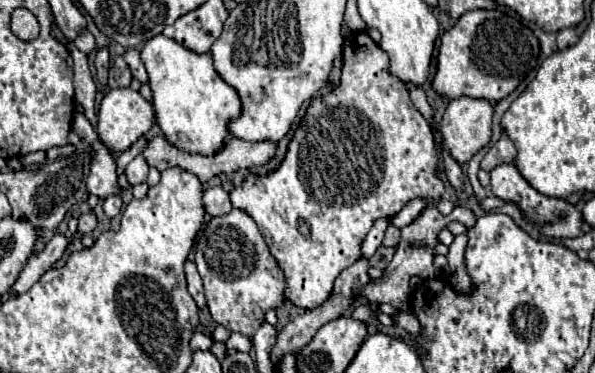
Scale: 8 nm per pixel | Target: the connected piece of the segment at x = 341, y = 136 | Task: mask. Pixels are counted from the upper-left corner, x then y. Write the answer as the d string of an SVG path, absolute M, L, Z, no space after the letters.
M353 31L345 37L345 43L343 43L343 71L341 71L341 83L339 87L335 87L331 93L327 93L325 97L315 97L311 107L307 109L305 117L301 119L299 127L295 129L295 135L287 147L287 153L285 153L285 159L279 163L277 169L273 169L271 173L267 175L253 175L249 173L243 181L243 185L239 189L233 189L231 191L231 203L233 207L245 211L259 227L261 235L265 237L273 257L277 259L279 267L283 269L285 273L285 279L287 279L287 297L291 303L295 303L297 307L303 307L303 309L315 309L319 307L323 301L329 299L331 291L333 291L333 281L337 279L337 275L347 269L349 265L353 265L359 257L361 257L361 243L365 239L365 235L369 233L371 225L379 219L379 217L391 217L395 215L397 211L401 211L411 199L415 197L421 197L427 201L427 205L435 205L441 195L445 191L445 185L443 181L439 179L437 175L437 153L435 153L435 143L433 143L433 131L429 127L429 123L425 121L425 117L413 107L411 99L409 99L409 93L405 89L405 85L401 83L399 77L391 75L389 71L389 55L363 31Z

